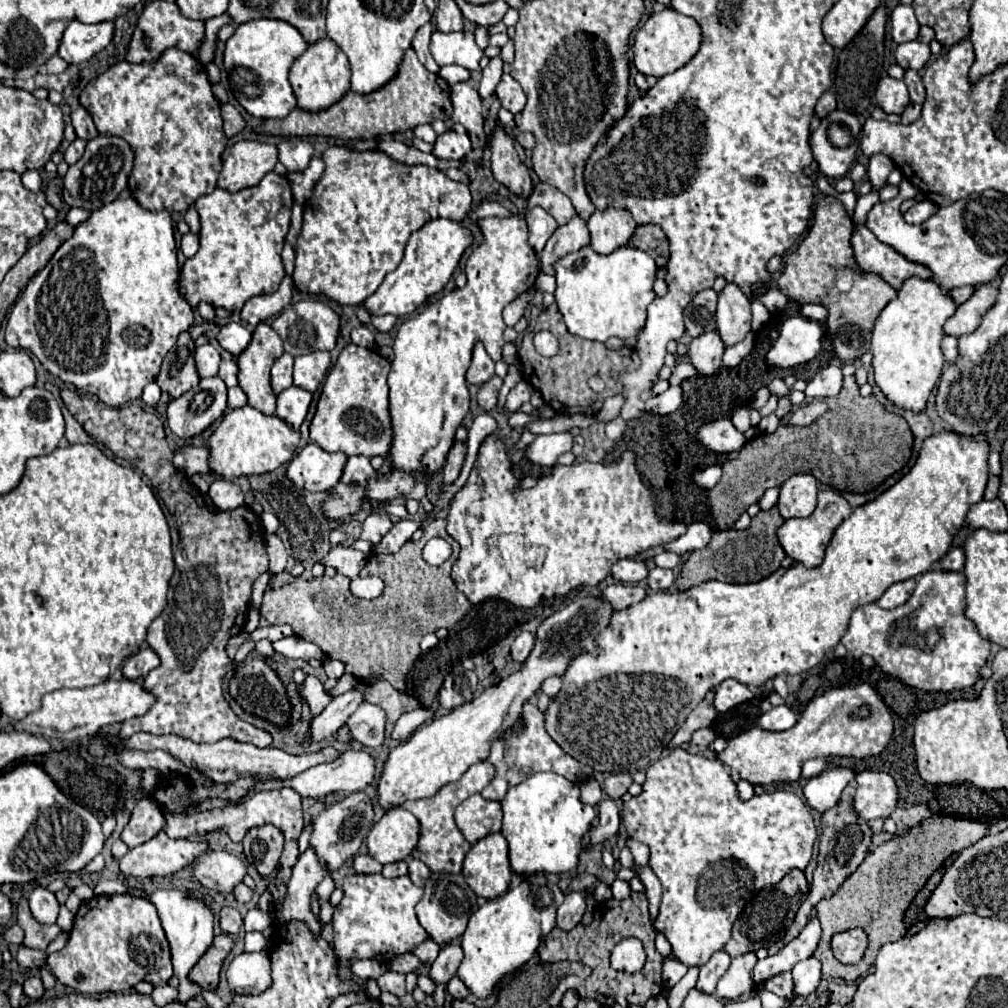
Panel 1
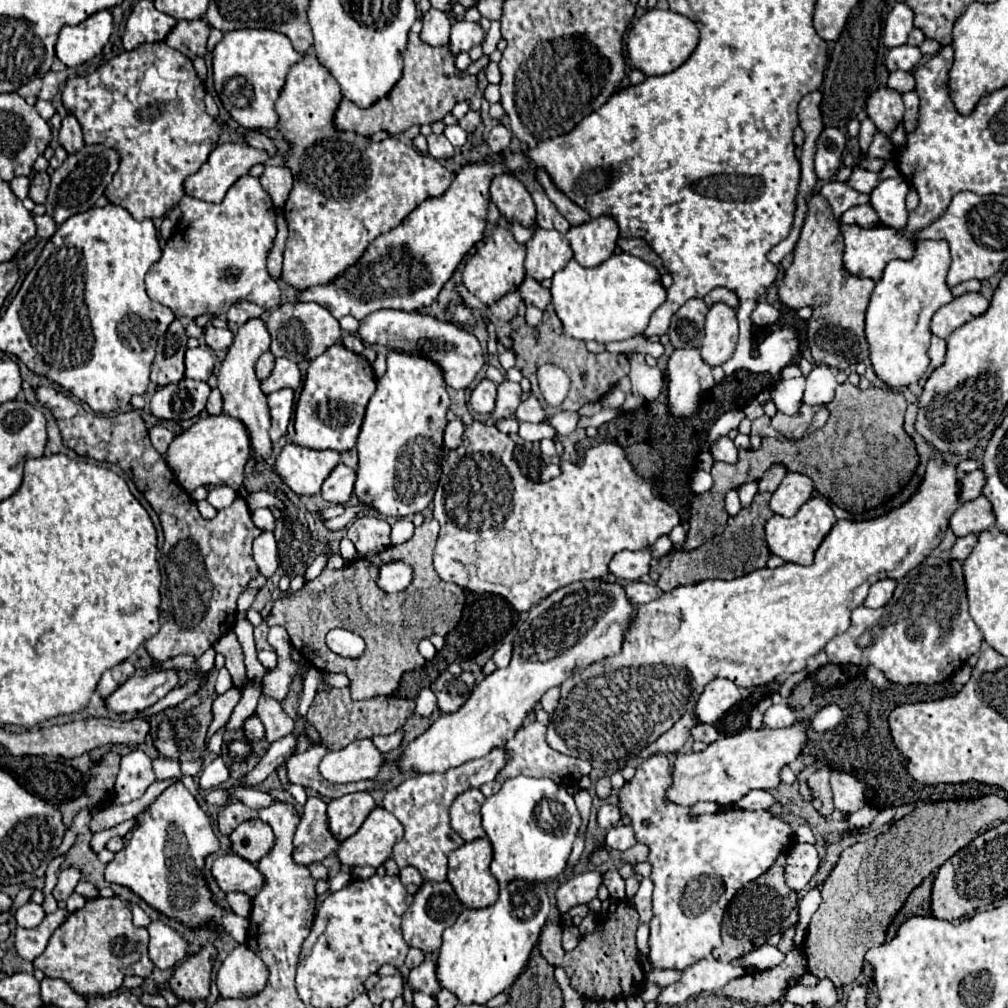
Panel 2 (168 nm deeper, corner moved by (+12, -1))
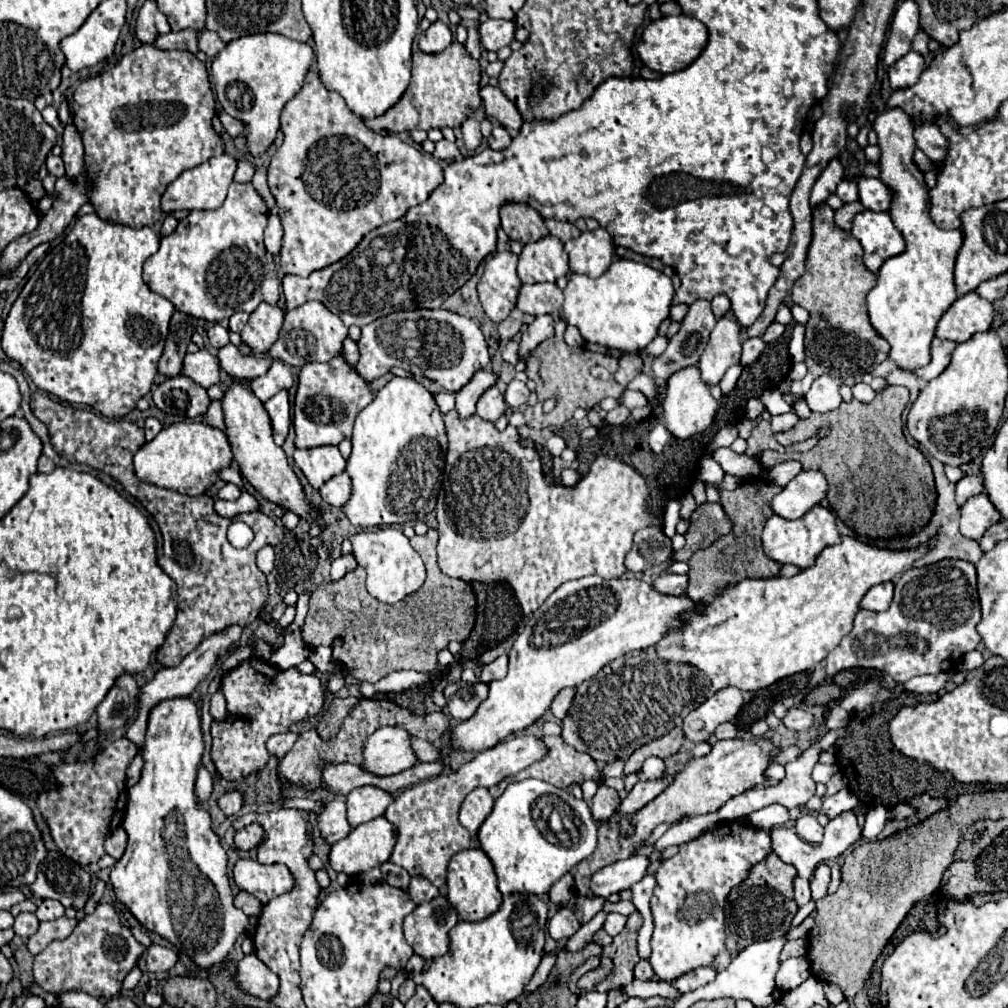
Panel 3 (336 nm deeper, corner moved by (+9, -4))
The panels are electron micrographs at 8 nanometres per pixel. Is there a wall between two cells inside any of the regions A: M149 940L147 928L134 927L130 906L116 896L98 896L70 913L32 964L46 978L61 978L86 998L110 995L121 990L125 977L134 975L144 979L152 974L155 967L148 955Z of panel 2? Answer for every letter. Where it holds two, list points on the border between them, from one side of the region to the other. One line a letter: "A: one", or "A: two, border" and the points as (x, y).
A: one

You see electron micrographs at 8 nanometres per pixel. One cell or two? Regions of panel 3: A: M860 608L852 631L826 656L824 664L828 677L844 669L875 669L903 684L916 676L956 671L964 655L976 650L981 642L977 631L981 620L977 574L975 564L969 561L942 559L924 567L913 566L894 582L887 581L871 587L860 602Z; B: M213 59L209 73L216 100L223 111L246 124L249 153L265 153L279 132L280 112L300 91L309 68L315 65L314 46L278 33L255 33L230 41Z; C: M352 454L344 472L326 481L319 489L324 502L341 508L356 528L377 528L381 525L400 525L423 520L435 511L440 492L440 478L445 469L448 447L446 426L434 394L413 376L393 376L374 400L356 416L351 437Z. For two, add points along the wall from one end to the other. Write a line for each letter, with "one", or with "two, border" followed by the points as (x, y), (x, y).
A: two, border (894, 582), (891, 603), (886, 610), (861, 609)
B: one
C: two, border (345, 469), (351, 481), (351, 490), (350, 496), (340, 507)

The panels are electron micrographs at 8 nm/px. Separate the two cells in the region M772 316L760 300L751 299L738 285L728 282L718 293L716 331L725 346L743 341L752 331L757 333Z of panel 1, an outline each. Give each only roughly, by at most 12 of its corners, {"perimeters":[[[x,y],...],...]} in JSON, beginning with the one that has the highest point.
{"perimeters":[[[738,285],[718,293],[716,331],[725,346],[752,332],[752,299]],[[752,299],[752,330],[772,320],[760,300]]]}

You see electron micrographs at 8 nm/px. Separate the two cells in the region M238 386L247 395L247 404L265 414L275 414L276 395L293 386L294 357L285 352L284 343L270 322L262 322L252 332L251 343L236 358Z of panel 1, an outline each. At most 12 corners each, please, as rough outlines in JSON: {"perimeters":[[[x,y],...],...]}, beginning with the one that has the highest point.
{"perimeters":[[[270,322],[236,358],[247,404],[275,414],[271,367],[285,352]],[[284,352],[271,367],[275,395],[293,386],[294,357]]]}

